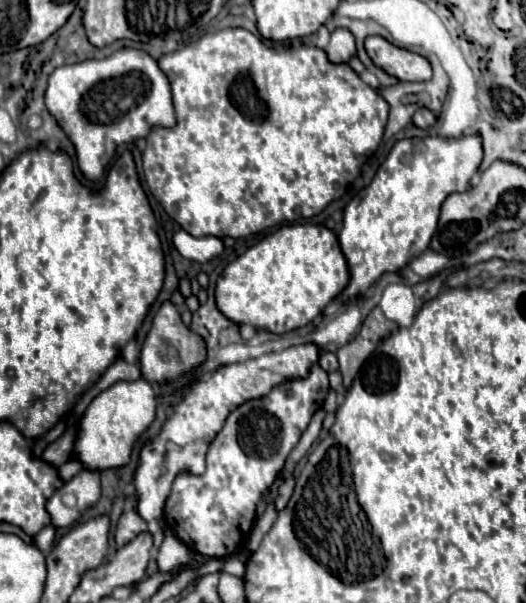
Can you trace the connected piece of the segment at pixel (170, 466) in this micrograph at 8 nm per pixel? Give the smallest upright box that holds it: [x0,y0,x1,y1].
[134,344,322,520]

